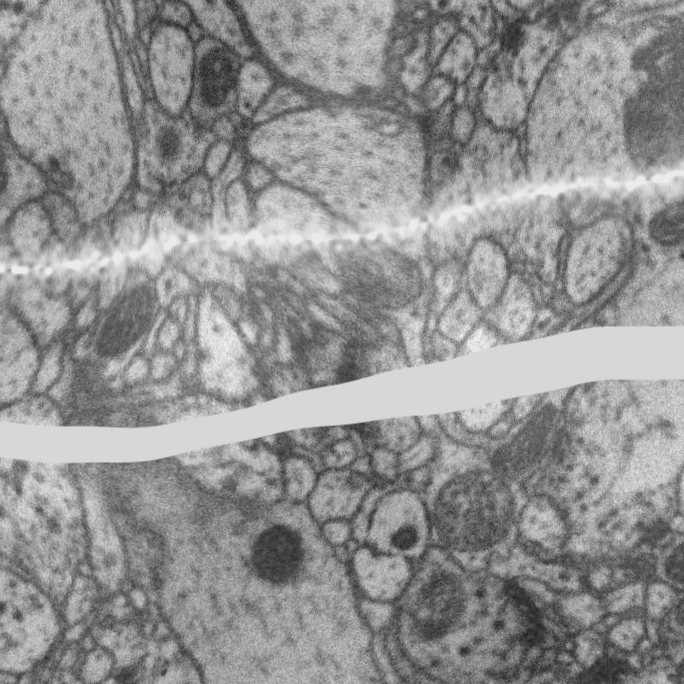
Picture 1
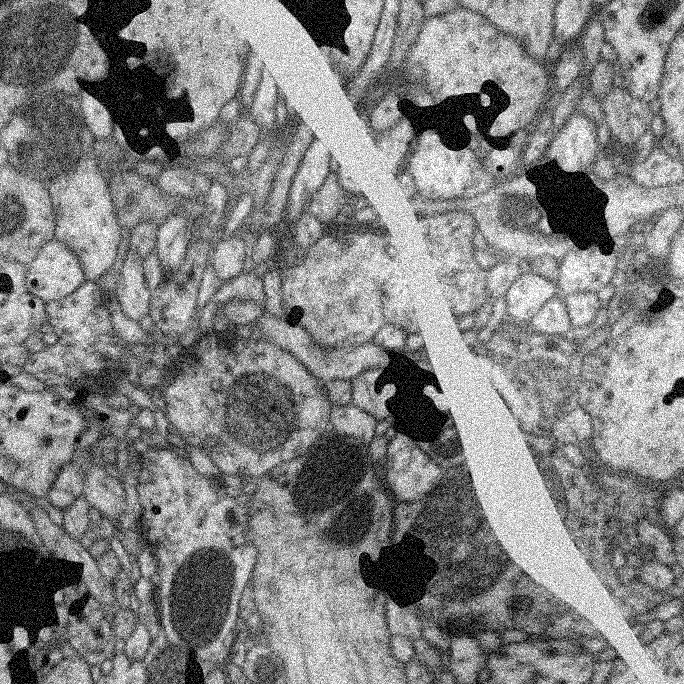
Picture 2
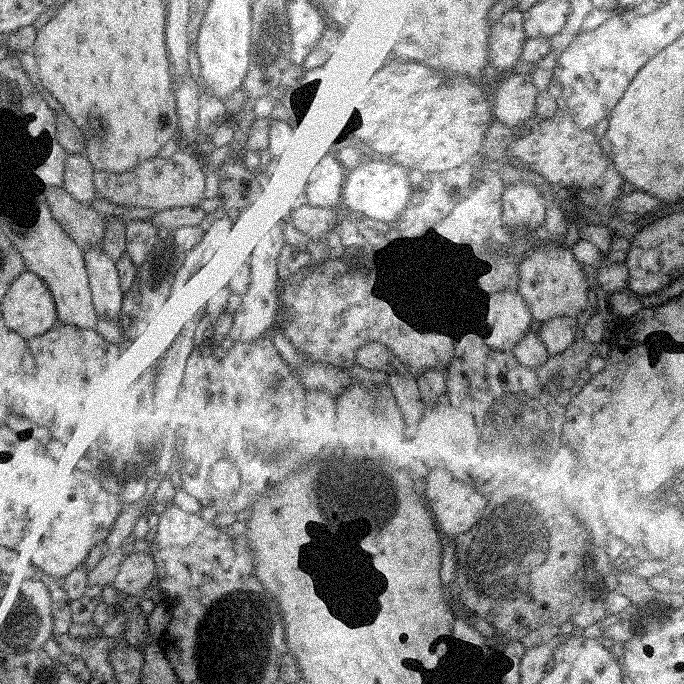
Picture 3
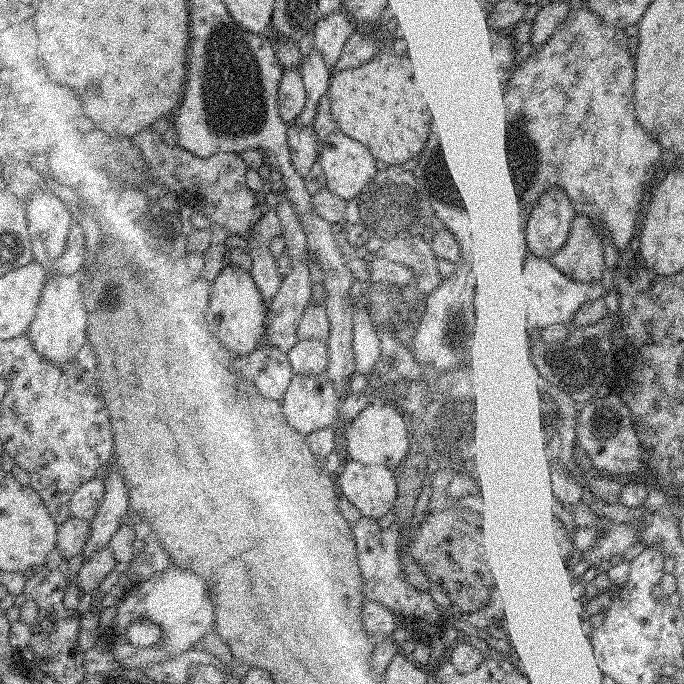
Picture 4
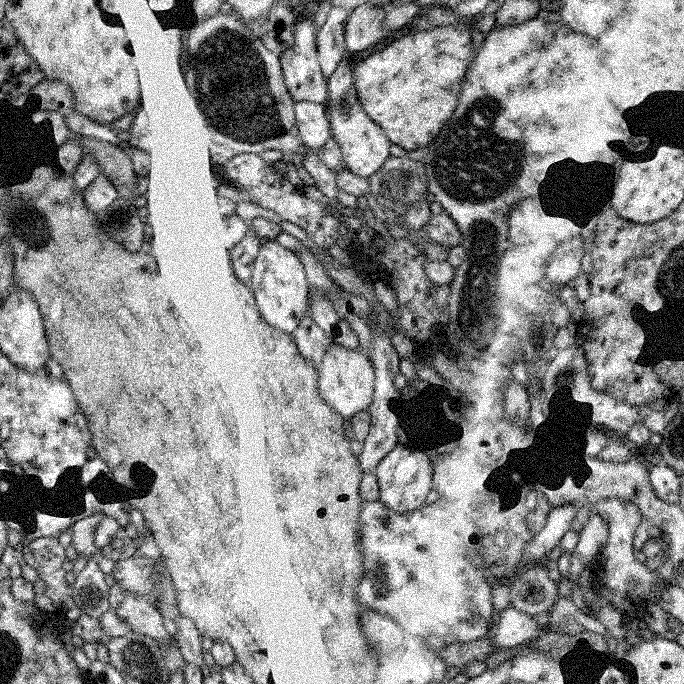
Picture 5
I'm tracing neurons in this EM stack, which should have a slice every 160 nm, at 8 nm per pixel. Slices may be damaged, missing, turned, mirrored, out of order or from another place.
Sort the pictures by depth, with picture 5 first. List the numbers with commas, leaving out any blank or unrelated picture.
5, 4, 1, 3, 2

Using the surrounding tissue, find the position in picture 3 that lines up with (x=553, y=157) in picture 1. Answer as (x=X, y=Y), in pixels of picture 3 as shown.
(x=649, y=141)

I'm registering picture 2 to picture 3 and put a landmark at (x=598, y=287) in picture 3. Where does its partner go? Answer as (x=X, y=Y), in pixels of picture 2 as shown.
(x=632, y=263)

